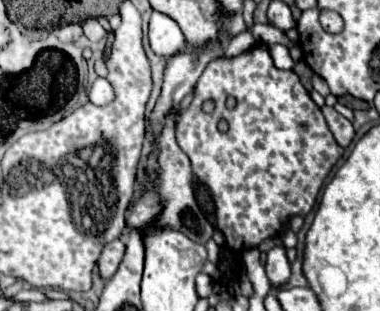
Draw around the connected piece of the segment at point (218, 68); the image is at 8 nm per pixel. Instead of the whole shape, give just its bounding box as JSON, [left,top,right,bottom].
[176,43,344,251]

